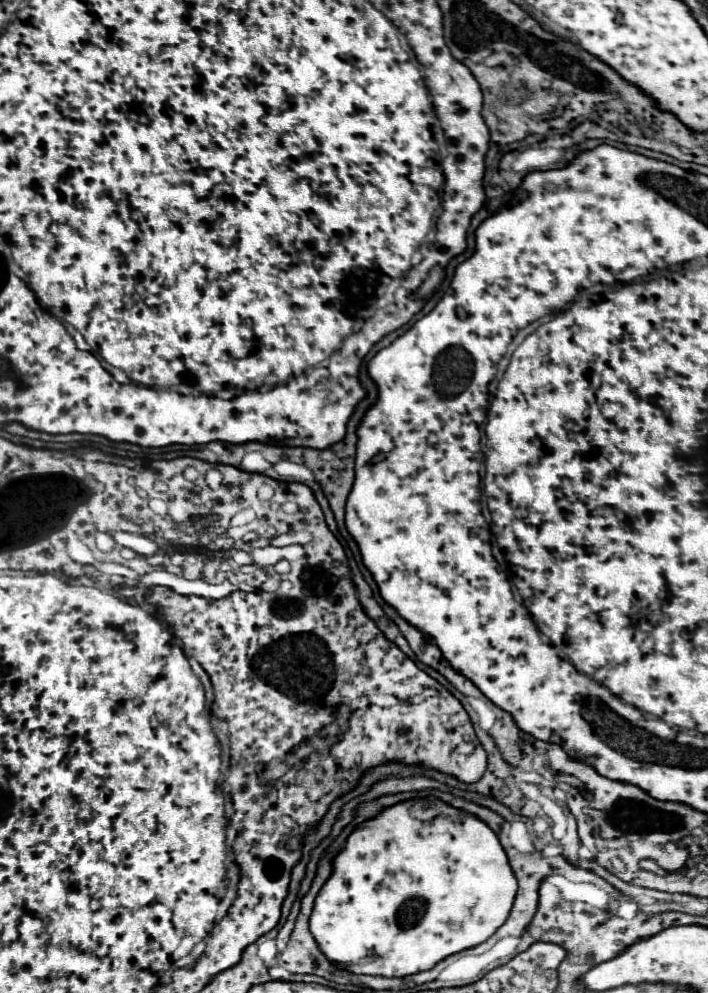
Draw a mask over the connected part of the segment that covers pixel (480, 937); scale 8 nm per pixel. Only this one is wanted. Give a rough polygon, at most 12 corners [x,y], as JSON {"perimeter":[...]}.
{"perimeter":[[437,799],[363,823],[309,931],[335,967],[415,975],[517,893],[497,835]]}

